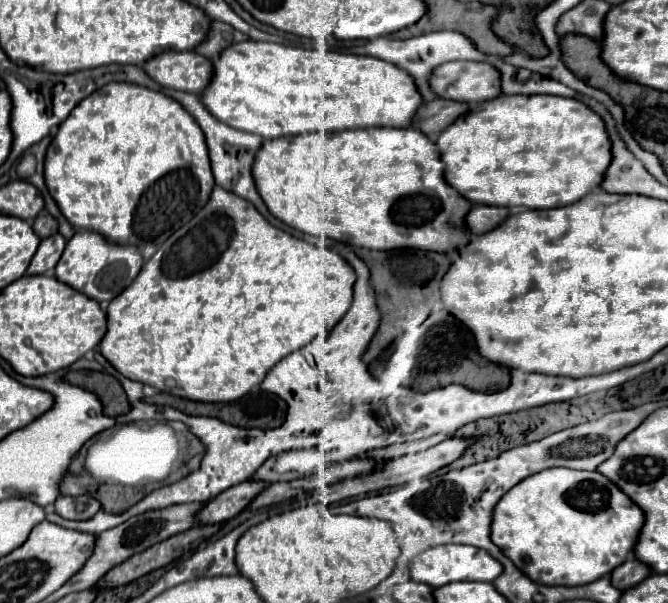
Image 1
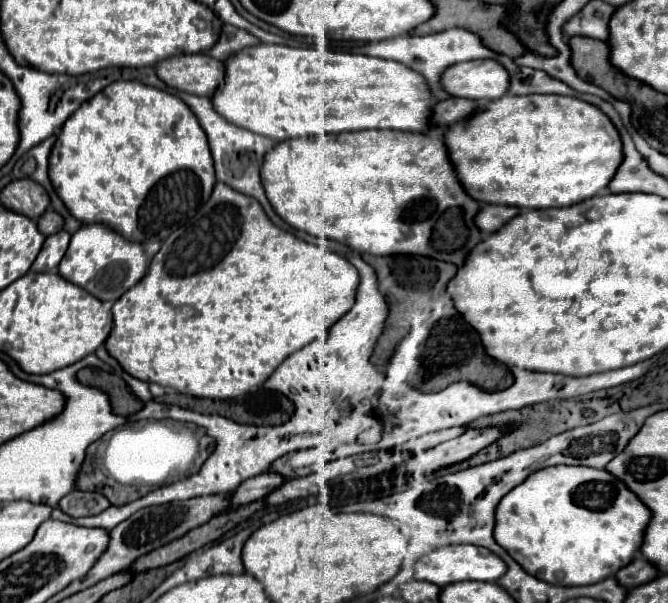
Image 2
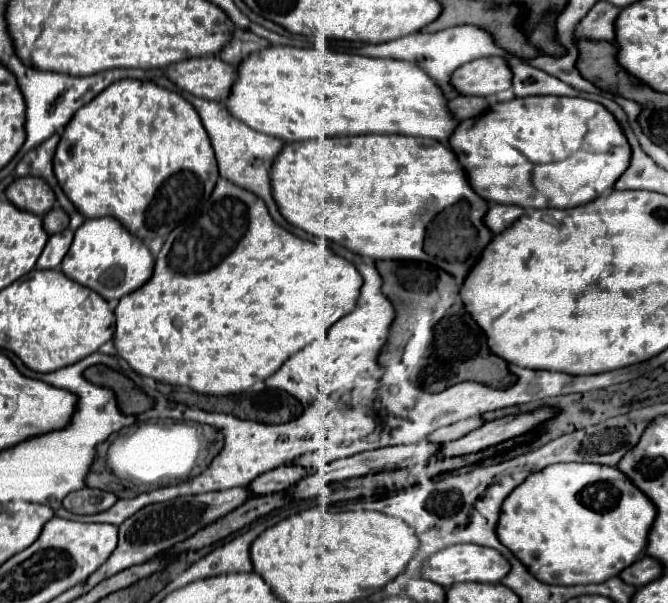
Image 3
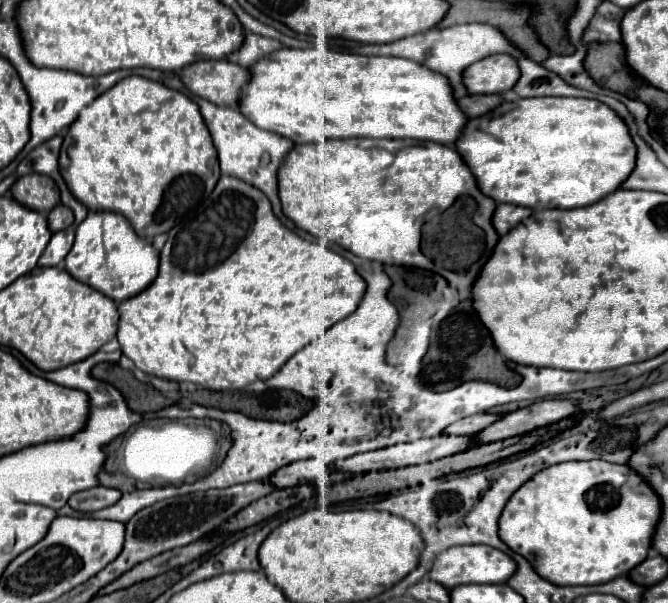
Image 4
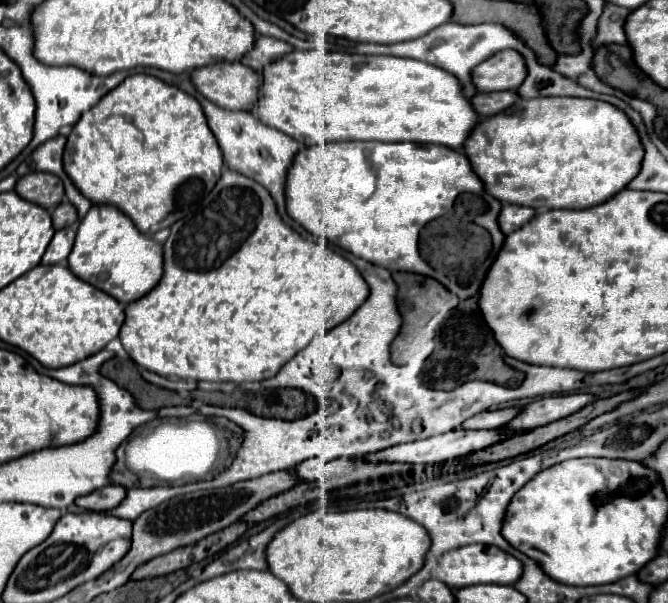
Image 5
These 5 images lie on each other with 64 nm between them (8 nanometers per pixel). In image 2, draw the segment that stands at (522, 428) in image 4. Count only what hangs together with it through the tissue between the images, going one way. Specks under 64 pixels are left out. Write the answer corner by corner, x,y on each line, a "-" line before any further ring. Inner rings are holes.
484,428
484,432
472,430
472,432
464,432
462,436
448,440
440,446
434,446
418,456
414,456
412,460
408,460
404,466
400,466
396,472
404,472
404,474
414,474
414,472
434,472
438,468
462,462
474,454
478,454
482,448
486,448
492,440
496,440
496,436
500,436
500,432
496,432
496,428

